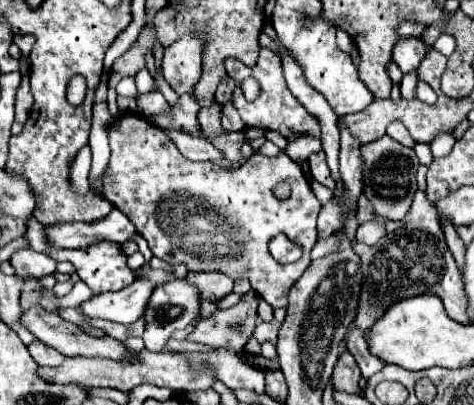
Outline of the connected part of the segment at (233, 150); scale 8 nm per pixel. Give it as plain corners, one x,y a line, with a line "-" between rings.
232,132
232,134
224,134
218,138
208,138
204,134
200,134
200,138
208,140
212,146
216,146
230,164
240,166
240,146
242,146
242,132

